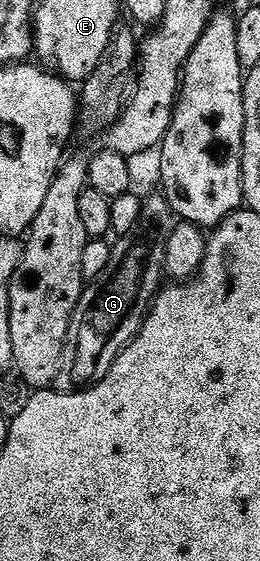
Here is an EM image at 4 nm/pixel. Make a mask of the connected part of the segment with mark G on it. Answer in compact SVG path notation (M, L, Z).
M148 195L144 199L139 222L129 235L114 241L105 274L84 287L75 316L71 319L73 355L69 360L69 372L71 368L71 380L75 386L97 384L111 373L117 358L129 346L131 339L139 335L147 313L161 291L165 280L165 248L177 217L166 196Z

